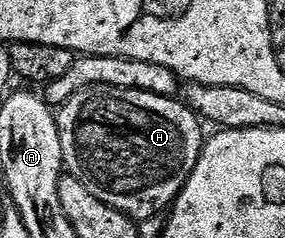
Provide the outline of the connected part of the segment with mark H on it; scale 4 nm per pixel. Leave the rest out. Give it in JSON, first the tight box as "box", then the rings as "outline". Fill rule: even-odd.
{"box":[56,86,203,222],"outline":[[[104,86],[100,88],[85,88],[79,94],[72,96],[67,103],[60,105],[56,118],[57,129],[59,130],[59,142],[63,142],[64,171],[68,175],[75,177],[83,186],[87,186],[87,190],[91,190],[91,194],[95,198],[99,198],[99,202],[103,202],[120,212],[126,212],[132,220],[138,222],[149,219],[153,215],[164,213],[172,205],[177,195],[183,190],[187,178],[191,178],[191,174],[201,157],[203,147],[203,135],[201,136],[202,121],[196,112],[189,109],[188,104],[172,96],[160,96],[159,94],[151,94],[150,92],[127,90],[126,88],[106,88]]]}

